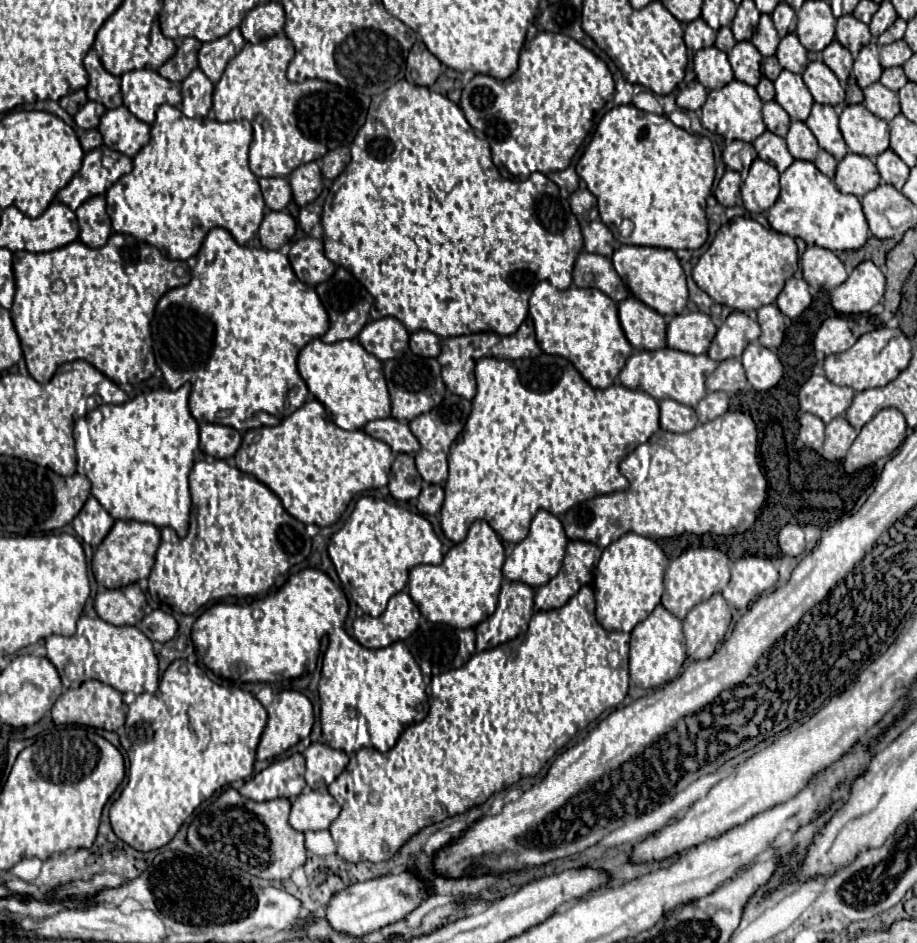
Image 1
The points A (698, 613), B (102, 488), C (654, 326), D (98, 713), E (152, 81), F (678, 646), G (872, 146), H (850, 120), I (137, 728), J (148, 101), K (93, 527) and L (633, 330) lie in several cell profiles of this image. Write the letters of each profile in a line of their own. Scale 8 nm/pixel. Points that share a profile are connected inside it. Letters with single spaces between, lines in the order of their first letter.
A
B
C L
D
E J
F
G H
I
K

